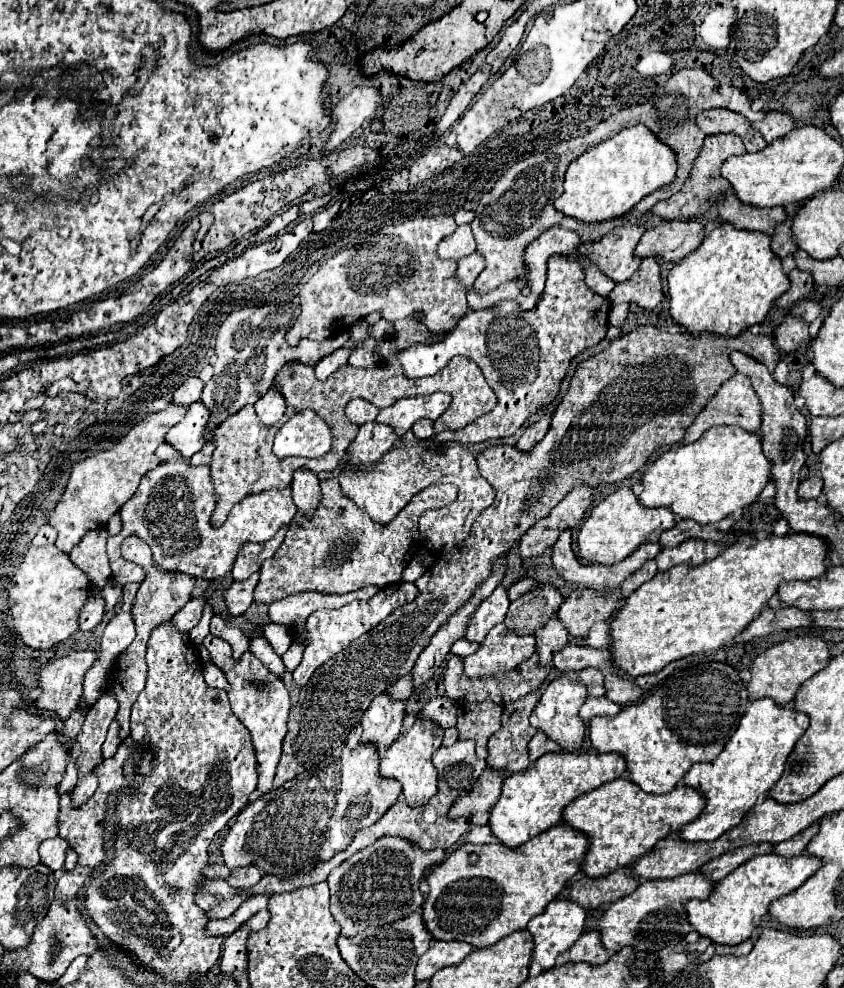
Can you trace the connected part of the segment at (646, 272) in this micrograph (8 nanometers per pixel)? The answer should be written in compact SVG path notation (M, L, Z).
M643 258L639 270L629 280L617 284L607 296L611 304L629 302L647 310L653 310L663 298L661 264L655 258Z

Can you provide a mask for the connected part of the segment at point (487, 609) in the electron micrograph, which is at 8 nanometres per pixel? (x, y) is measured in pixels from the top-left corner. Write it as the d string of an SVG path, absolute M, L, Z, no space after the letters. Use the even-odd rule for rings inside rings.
M497 586L493 590L493 594L489 598L485 598L477 606L477 610L473 612L473 616L471 616L469 624L467 624L467 630L465 630L465 638L481 642L495 624L503 622L503 618L507 614L507 608L509 608L507 590Z

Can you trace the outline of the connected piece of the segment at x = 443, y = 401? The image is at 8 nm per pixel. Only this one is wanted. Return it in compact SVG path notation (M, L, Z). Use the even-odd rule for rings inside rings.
M435 392L429 394L429 396L403 398L397 404L379 410L377 422L395 428L403 436L413 426L413 422L417 418L425 418L427 416L431 420L437 420L451 400L451 395L443 392Z

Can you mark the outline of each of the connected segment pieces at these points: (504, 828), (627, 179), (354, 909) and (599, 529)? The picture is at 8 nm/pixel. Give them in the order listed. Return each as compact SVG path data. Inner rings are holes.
M555 752L541 756L531 768L511 774L503 782L503 792L491 810L489 826L505 846L521 846L543 830L557 826L563 820L563 810L577 796L595 790L597 786L619 778L617 768L625 768L621 754L585 754L585 752Z
M645 124L621 130L617 136L597 144L575 158L565 172L565 192L555 208L583 222L603 222L629 212L647 194L675 180L675 152L663 144Z
M385 836L365 850L353 854L327 878L327 884L331 888L331 914L339 922L341 934L351 938L369 926L391 924L405 916L421 912L425 896L419 886L425 880L429 868L441 864L443 860L445 852L441 848L425 852L417 846L411 846L411 842L395 836Z
M619 488L599 502L579 530L579 554L597 564L619 564L633 554L641 544L657 542L661 532L675 526L675 516L667 508L643 506L631 488Z

